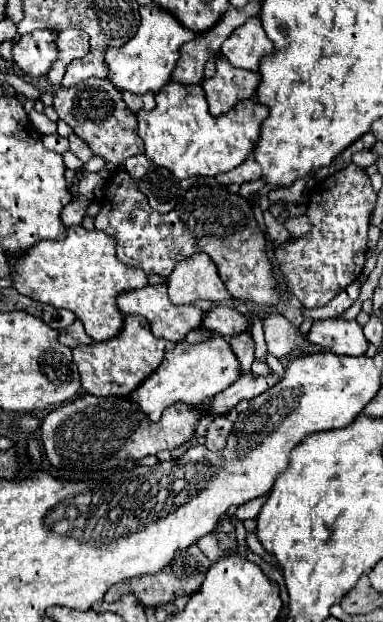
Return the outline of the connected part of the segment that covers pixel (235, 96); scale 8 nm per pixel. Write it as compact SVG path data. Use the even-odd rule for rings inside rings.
M219 58L215 76L201 82L209 112L213 112L213 116L221 116L229 112L237 102L253 98L259 82L259 72L233 68L225 58Z

